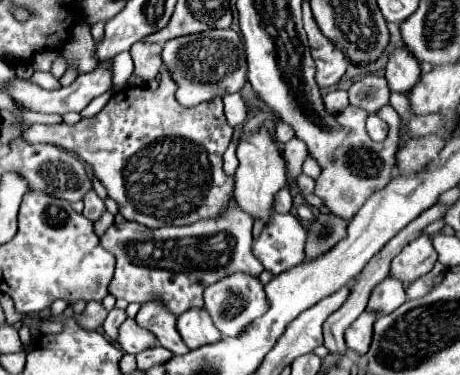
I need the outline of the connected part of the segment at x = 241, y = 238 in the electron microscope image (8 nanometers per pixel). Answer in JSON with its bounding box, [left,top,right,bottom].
[100,198,264,316]

